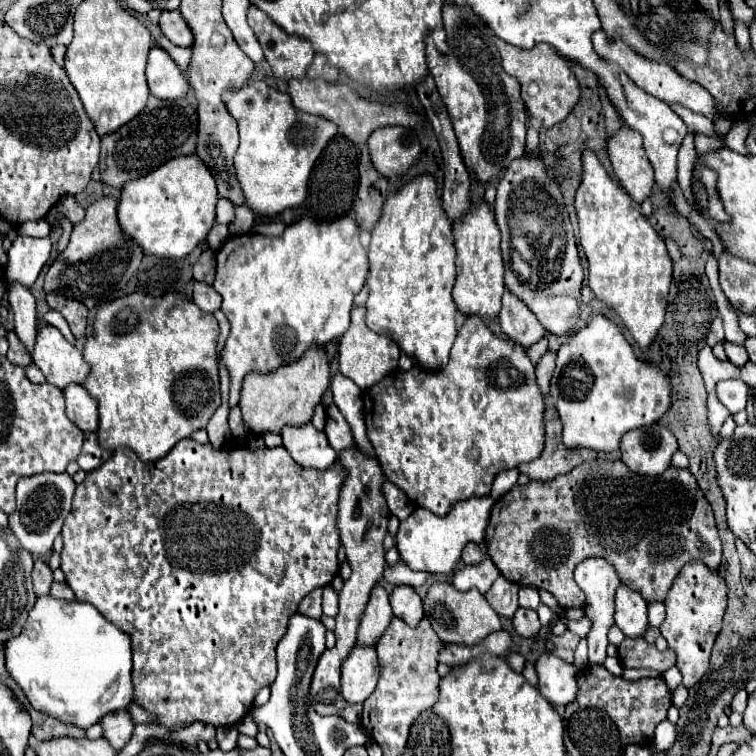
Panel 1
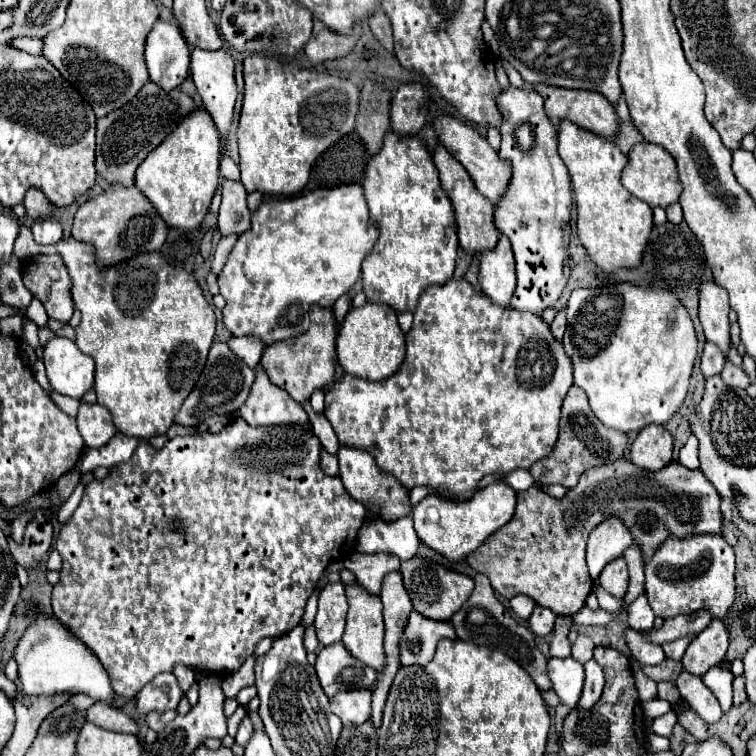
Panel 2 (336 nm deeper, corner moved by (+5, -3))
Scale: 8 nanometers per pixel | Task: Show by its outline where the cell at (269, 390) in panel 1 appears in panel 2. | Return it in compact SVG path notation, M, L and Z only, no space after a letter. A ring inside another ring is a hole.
M313 306L311 310L311 326L301 336L291 340L281 340L265 346L261 366L273 380L273 384L285 388L295 402L309 400L313 390L327 388L335 378L335 338L337 338L337 322L333 308Z

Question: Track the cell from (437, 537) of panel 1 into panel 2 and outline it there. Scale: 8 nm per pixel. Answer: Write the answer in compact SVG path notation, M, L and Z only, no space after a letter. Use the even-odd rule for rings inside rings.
M503 480L491 482L465 502L453 502L443 496L429 494L413 508L415 530L421 542L425 542L429 548L447 556L447 560L451 562L459 562L469 552L479 548L497 528L501 528L511 520L515 504L517 504L517 492Z

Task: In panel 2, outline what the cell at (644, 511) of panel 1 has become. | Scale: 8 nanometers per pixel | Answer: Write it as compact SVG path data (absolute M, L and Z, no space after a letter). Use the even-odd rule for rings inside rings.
M621 458L613 464L589 468L563 500L549 496L537 484L519 492L515 516L509 524L493 532L481 548L471 552L467 564L487 574L491 586L507 600L525 594L539 606L551 608L557 616L573 616L585 606L585 598L593 588L586 564L586 545L589 532L605 520L605 516L617 514L625 526L631 528L645 560L649 560L653 548L669 534L719 534L723 524L719 504L721 496L701 470L689 470L679 462L669 462L665 468L651 472Z

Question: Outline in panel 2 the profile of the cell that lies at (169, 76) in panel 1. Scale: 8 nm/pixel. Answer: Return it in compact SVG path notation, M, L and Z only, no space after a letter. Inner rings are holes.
M157 20L147 36L145 60L151 82L159 84L167 92L181 86L189 74L191 50L173 22Z

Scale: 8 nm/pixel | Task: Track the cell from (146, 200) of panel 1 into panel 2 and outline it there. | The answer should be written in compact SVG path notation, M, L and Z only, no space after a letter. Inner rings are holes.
M199 106L177 124L177 128L161 142L137 168L135 186L153 202L163 220L179 230L195 230L203 222L211 198L219 184L219 156L221 138L209 112Z

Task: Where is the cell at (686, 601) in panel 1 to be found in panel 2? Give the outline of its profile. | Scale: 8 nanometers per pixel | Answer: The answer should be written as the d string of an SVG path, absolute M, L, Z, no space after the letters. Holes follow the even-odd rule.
M695 534L687 538L669 536L645 564L645 596L653 608L653 612L667 620L679 614L697 612L701 608L709 608L713 618L723 618L729 606L735 600L735 552L719 534Z

